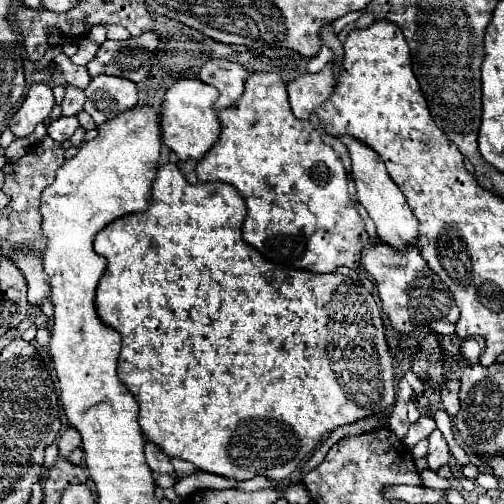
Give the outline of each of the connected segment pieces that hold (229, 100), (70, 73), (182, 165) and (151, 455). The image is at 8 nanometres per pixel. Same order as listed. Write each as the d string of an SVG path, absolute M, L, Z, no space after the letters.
M208 60L198 72L198 80L214 86L220 92L218 100L214 102L216 110L228 108L240 100L246 78L248 72L240 64L228 60Z
M60 52L60 54L54 58L54 62L60 66L60 70L62 70L62 74L64 74L64 80L66 80L68 84L78 86L78 88L82 88L82 90L90 84L90 76L88 76L86 68L72 64L72 60L70 60L66 54Z
M178 160L176 166L180 168L180 172L184 174L188 184L198 184L198 178L196 178L196 160L186 160L186 162Z
M146 442L144 454L146 454L146 462L148 462L148 466L150 466L152 472L156 472L156 474L168 474L172 478L178 478L176 472L174 472L174 468L172 468L172 464L170 464L170 460L168 460L168 456L164 452L160 452L156 448L156 444Z

